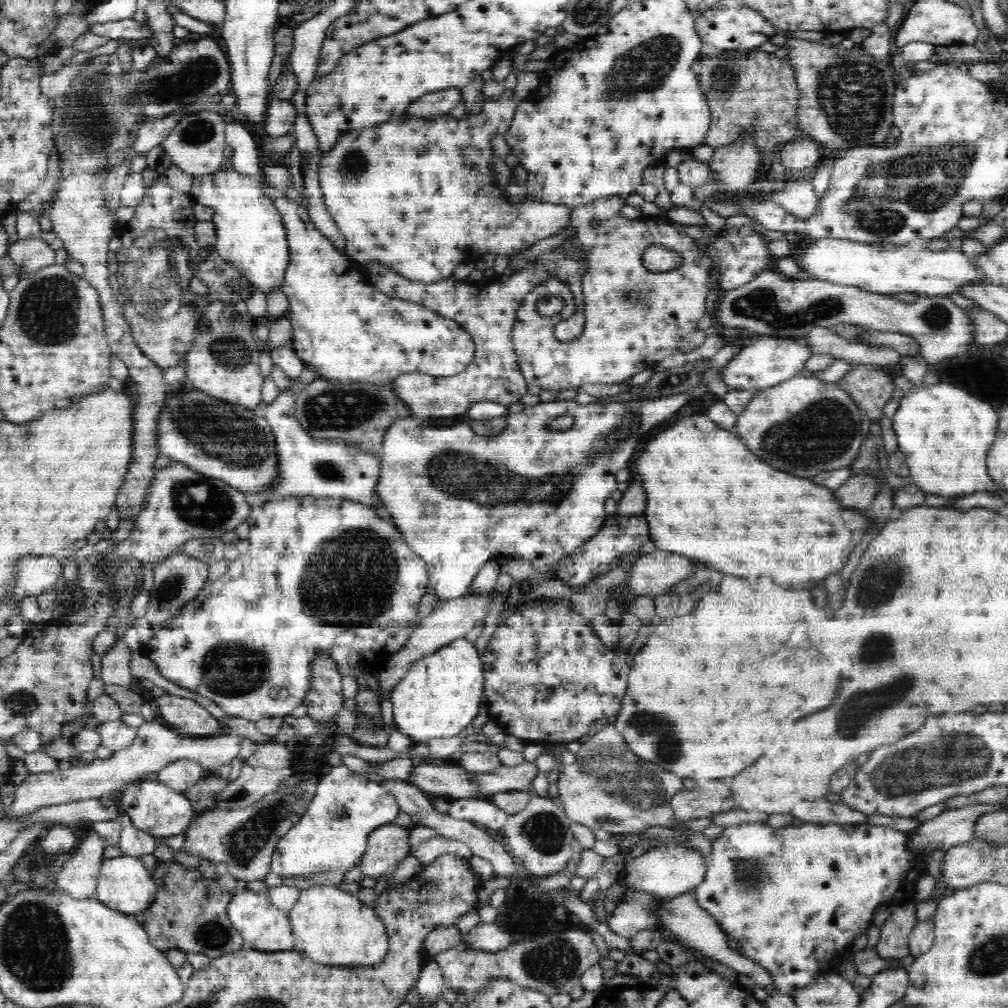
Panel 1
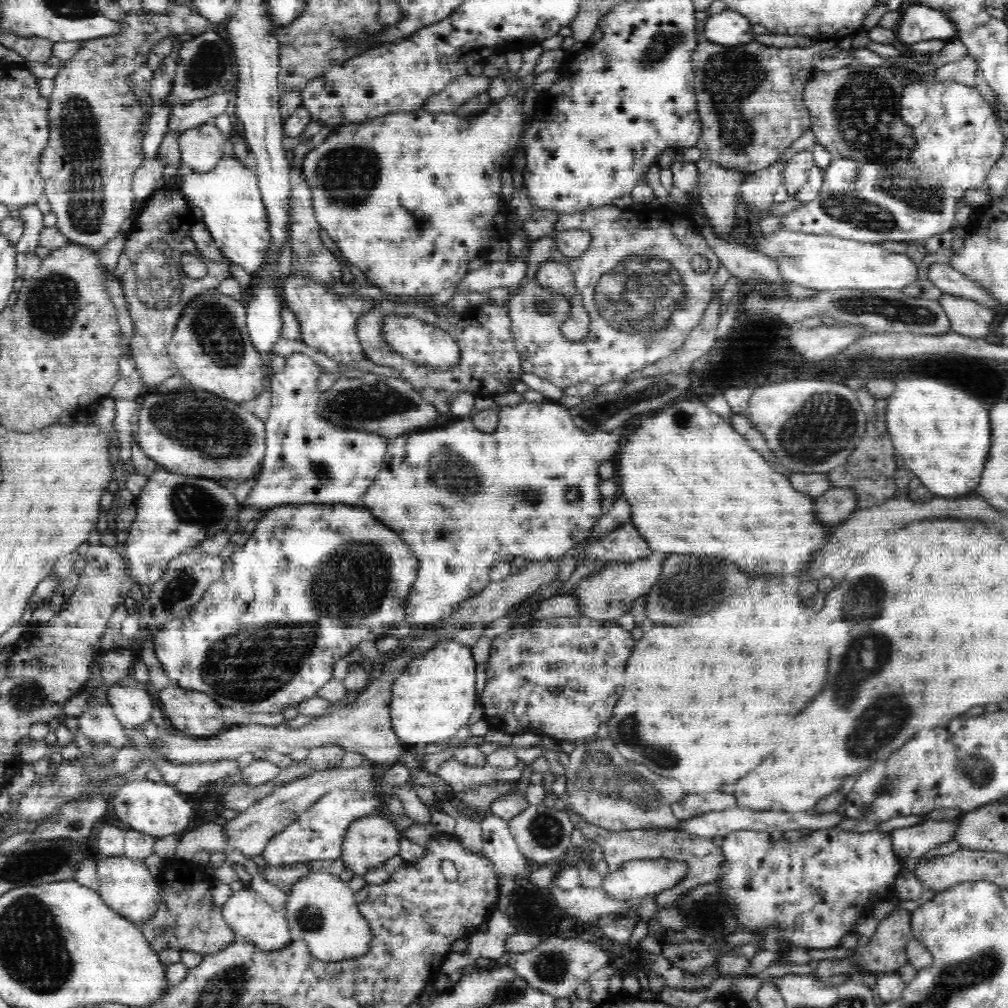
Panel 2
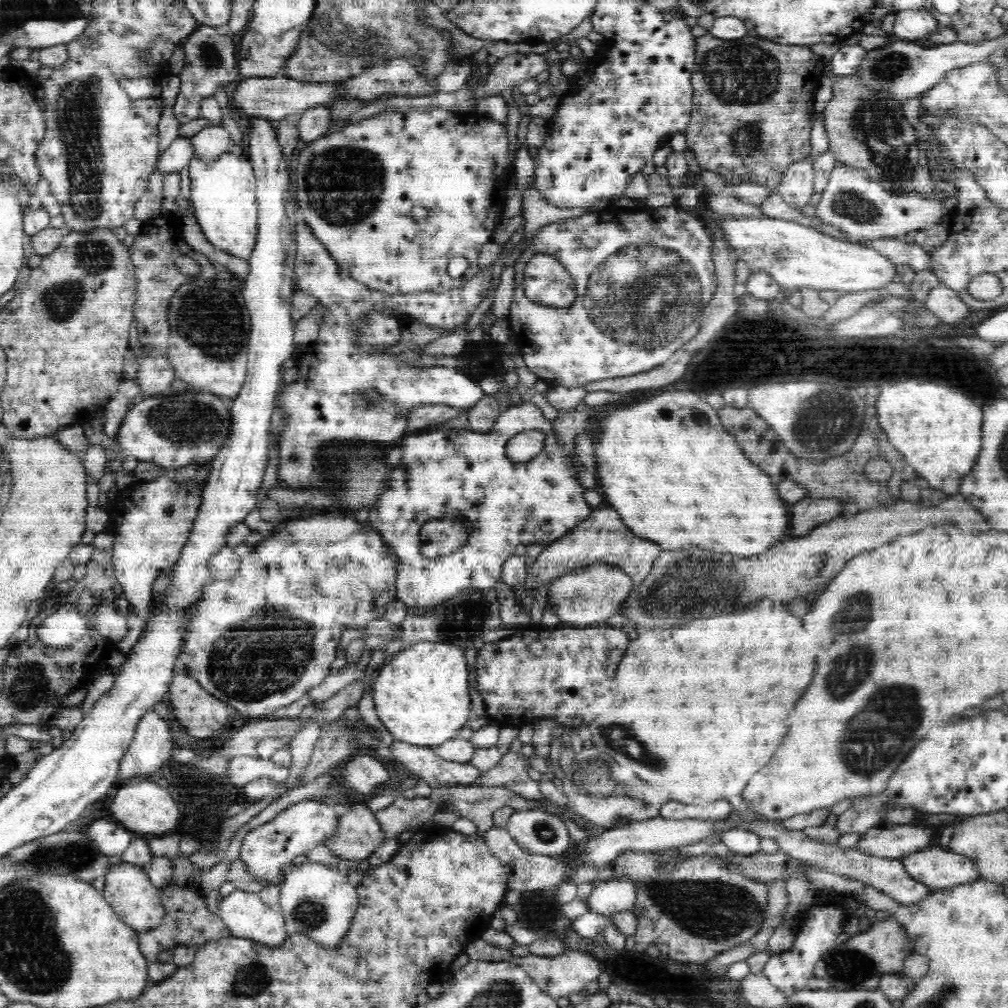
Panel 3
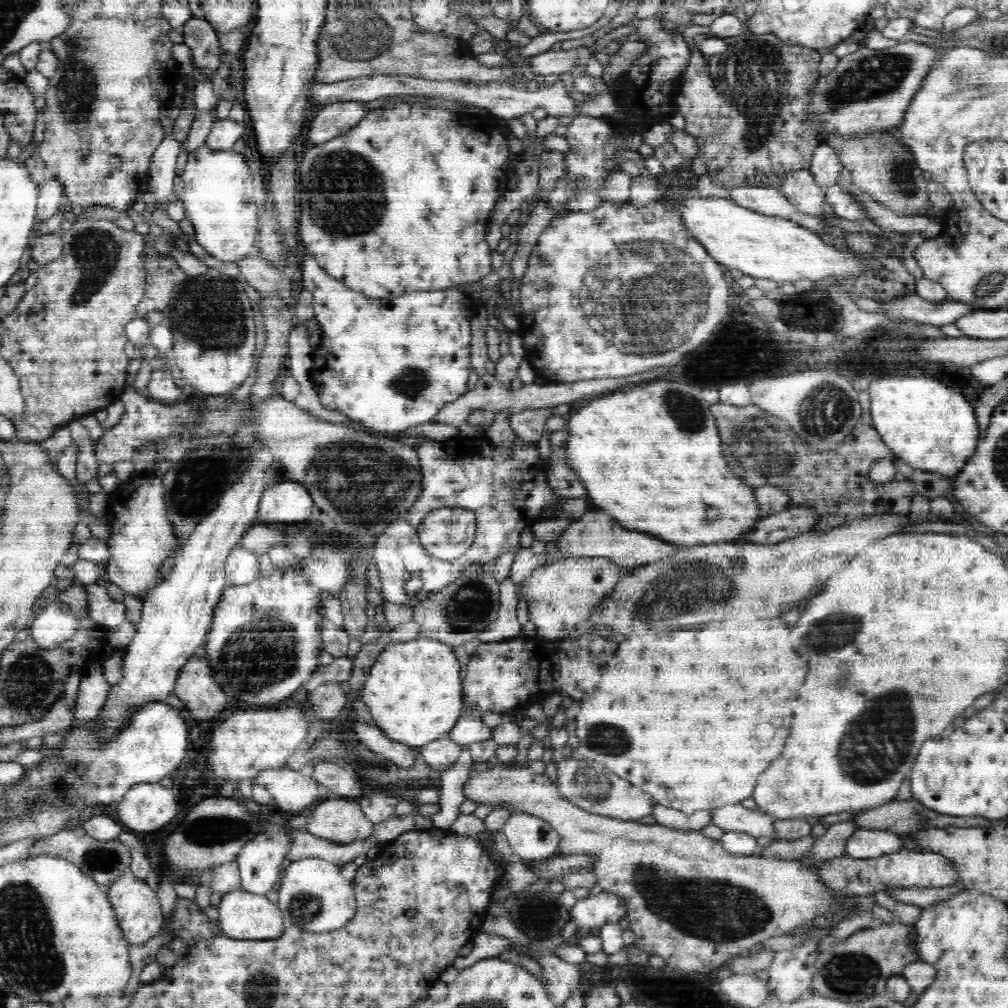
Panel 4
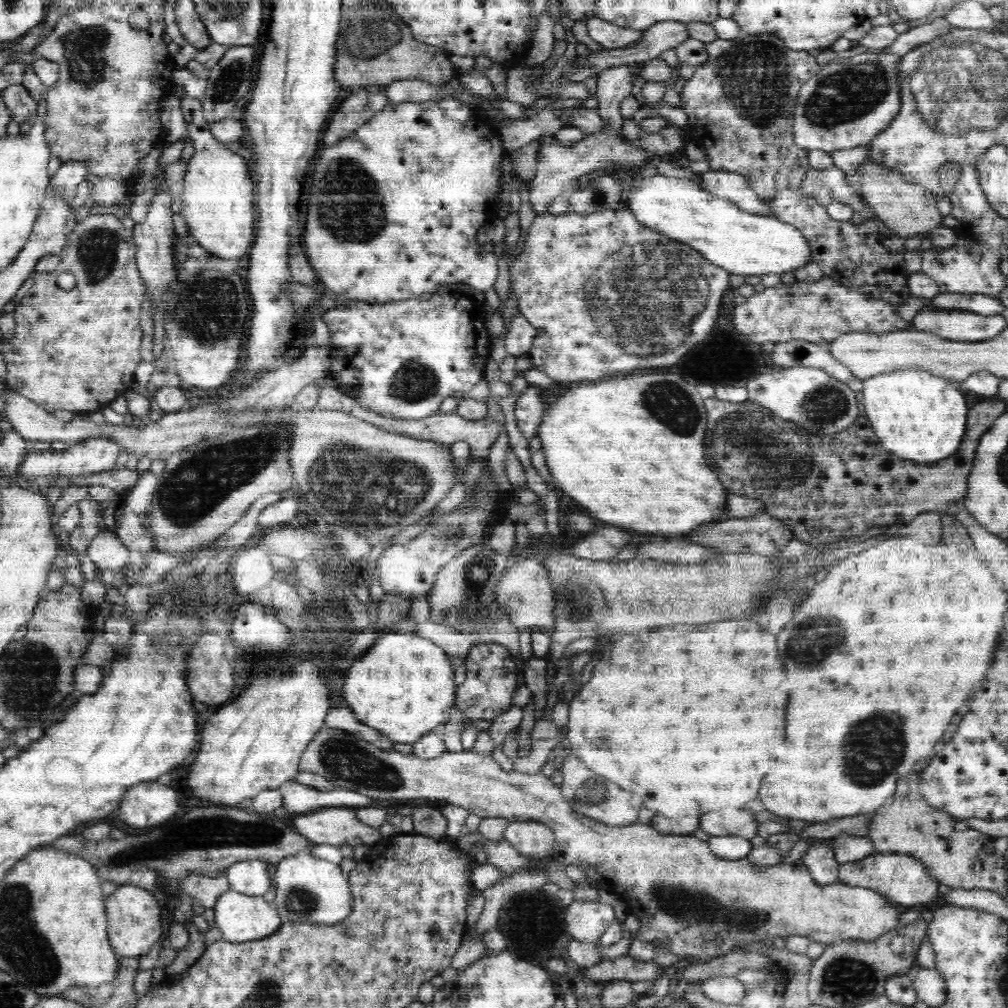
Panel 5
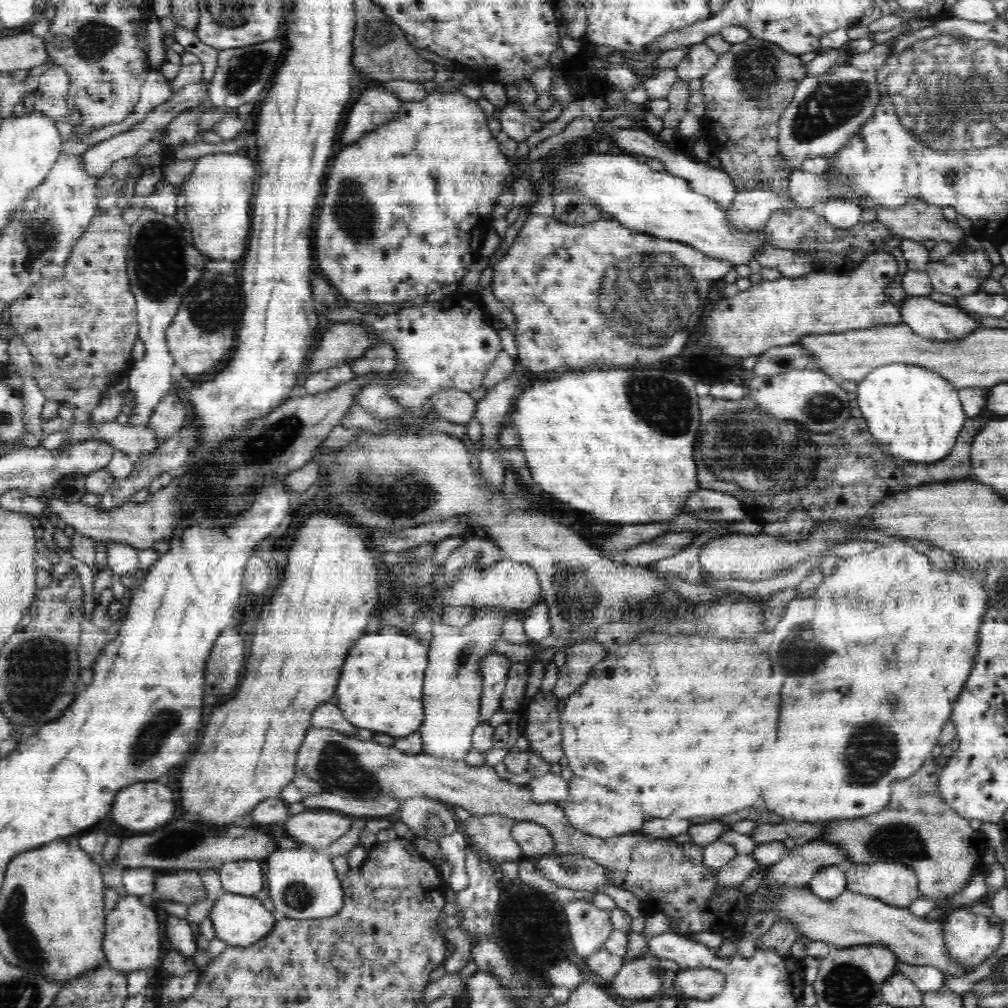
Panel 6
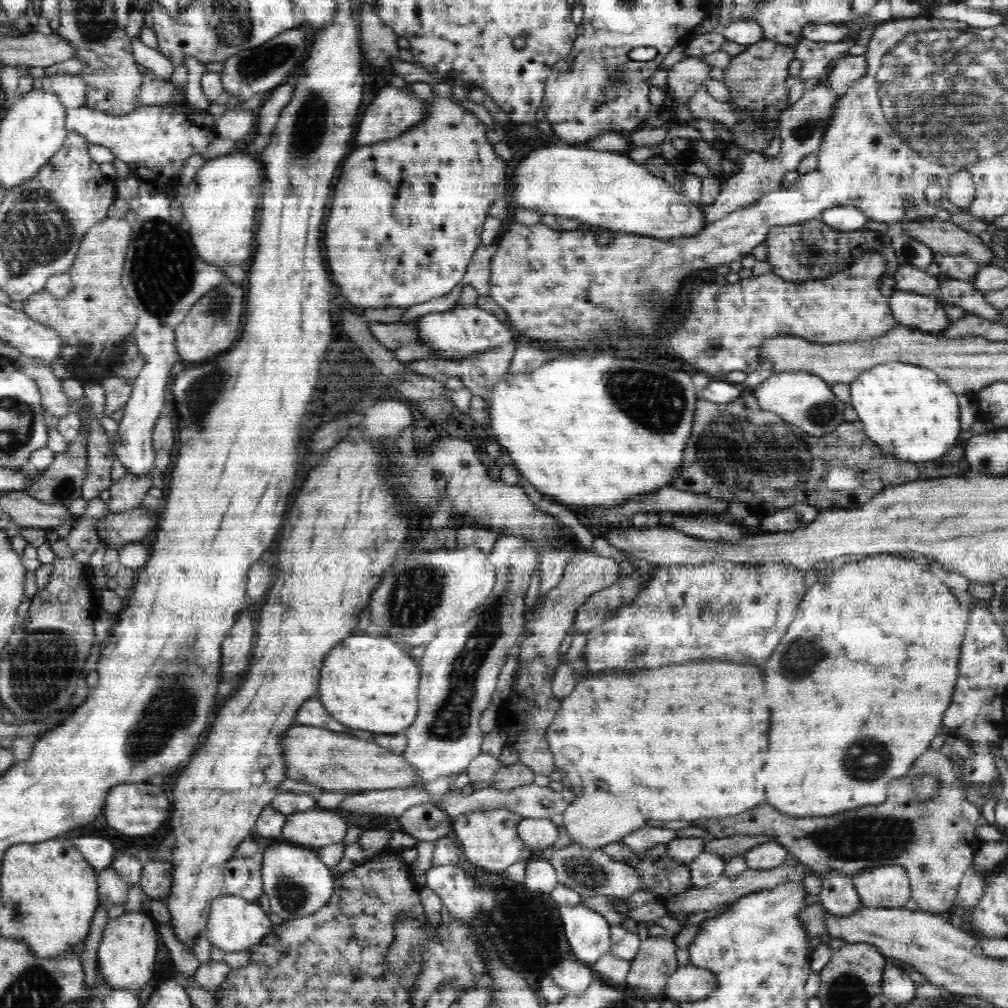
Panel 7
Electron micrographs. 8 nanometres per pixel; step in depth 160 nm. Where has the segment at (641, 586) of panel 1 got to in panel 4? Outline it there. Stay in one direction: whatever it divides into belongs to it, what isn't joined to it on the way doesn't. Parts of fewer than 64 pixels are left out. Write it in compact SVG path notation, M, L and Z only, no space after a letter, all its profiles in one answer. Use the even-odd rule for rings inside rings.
M572 557L535 568L518 591L528 602L529 617L537 635L546 641L559 642L576 630L576 625L588 620L594 608L616 588L622 576L618 563L604 557Z

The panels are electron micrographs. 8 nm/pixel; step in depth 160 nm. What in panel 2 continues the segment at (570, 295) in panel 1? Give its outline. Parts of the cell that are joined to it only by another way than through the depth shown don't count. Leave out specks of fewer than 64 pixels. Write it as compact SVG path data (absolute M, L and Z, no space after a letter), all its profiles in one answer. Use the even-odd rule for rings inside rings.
M552 292L552 296L562 298L566 302L566 320L559 329L559 337L566 342L582 340L589 331L590 319L583 305L583 296L574 292L572 306L562 294ZM381 299L378 301L378 306L374 306L374 310L370 313L366 313L364 316L358 318L358 322L356 325L356 332L358 335L358 340L360 341L360 344L362 345L362 350L364 350L364 354L366 354L366 359L372 360L374 363L382 365L382 366L388 366L388 368L396 368L401 372L401 377L403 381L410 382L413 388L420 393L420 396L424 397L426 401L430 401L430 404L434 405L434 408L436 408L436 412L439 414L448 414L449 412L449 402L453 400L454 397L457 397L458 393L470 393L470 396L473 396L476 398L486 398L486 396L501 396L501 394L506 394L508 390L512 391L512 388L514 387L514 384L520 380L520 374L523 373L523 368L520 368L521 365L521 358L518 354L517 348L515 347L515 342L512 339L511 334L511 318L508 318L508 314L504 312L504 308L500 310L498 306L494 306L494 304L490 304L490 301L488 300L488 304L478 304L469 307L467 310L465 310L463 313L460 313L460 316L452 316L452 318L434 318L432 314L426 314L426 308L420 308L420 306L408 306L408 304L402 304L402 303L394 303L392 302L382 302ZM390 314L397 314L397 316L413 316L414 318L419 318L420 320L423 320L424 322L432 322L436 323L437 326L440 326L442 330L448 331L449 334L453 335L453 338L456 339L457 345L461 347L461 358L460 361L458 361L458 364L451 369L428 369L428 367L420 367L418 363L406 359L404 355L400 355L400 353L396 353L390 345L386 345L386 339L384 339L384 335L382 335L382 328L384 328L384 322L386 322L386 316L389 316Z

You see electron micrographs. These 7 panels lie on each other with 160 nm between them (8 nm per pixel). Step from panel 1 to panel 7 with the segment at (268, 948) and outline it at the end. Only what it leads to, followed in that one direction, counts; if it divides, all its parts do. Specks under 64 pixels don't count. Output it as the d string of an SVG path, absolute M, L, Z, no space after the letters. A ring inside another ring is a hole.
M222 895L212 901L206 933L214 948L220 948L225 953L249 950L262 942L272 929L273 924L268 914L254 901L250 902L238 895Z

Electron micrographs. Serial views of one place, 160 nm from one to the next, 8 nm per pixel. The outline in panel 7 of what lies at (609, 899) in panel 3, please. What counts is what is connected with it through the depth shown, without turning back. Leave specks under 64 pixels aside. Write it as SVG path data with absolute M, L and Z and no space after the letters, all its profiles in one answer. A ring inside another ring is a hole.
M581 900L572 905L560 906L560 918L564 924L568 944L577 960L590 965L611 950L611 924L599 912L586 907Z

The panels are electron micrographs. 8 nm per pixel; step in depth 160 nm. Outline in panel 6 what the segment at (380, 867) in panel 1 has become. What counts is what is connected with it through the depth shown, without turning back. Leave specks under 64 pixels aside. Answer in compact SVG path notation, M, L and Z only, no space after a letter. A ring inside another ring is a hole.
M307 808L299 814L289 815L285 832L301 844L316 850L336 842L350 830L354 817L328 809Z

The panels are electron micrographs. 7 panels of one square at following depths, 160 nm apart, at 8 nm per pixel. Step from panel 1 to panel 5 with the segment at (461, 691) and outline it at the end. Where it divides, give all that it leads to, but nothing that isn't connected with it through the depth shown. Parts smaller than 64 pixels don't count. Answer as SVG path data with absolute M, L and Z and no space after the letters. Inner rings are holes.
M396 631L386 633L379 639L347 668L342 696L360 722L380 730L393 742L412 744L424 734L439 731L448 722L457 693L452 680L452 666L447 653L427 638Z

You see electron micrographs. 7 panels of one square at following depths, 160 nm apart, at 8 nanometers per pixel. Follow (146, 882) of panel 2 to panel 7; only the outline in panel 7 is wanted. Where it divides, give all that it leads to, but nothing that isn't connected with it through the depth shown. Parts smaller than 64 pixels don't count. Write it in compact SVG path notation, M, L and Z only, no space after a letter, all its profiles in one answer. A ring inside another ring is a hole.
M140 912L122 914L110 919L103 930L97 950L97 962L100 964L103 980L112 989L126 989L132 994L140 992L142 986L150 983L154 962L158 956L158 932L156 924Z

